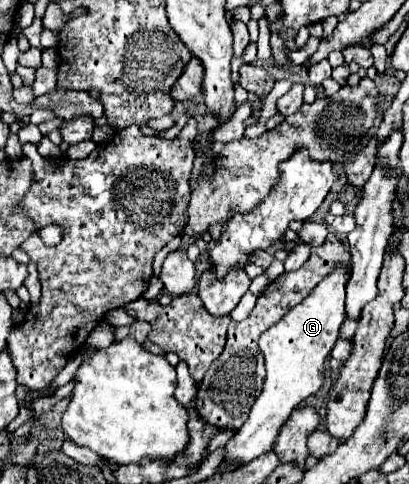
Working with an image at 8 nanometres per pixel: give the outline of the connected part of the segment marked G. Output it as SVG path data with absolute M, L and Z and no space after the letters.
M336 266L298 306L294 306L276 326L272 326L270 330L266 330L260 338L260 350L266 358L266 380L264 380L264 388L260 398L256 400L256 404L250 410L248 420L244 422L244 426L234 434L234 438L224 446L226 448L226 458L236 460L240 464L246 464L258 456L262 456L264 452L272 450L274 438L278 436L278 430L282 428L282 424L286 422L286 418L290 418L294 406L302 404L308 396L316 394L324 382L324 360L330 354L330 350L334 348L336 340L338 340L338 330L344 322L344 286L350 278L350 268L348 266Z

